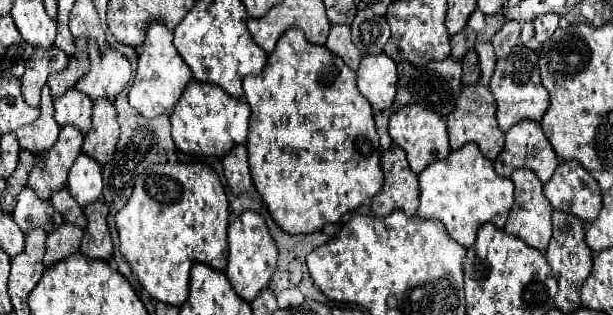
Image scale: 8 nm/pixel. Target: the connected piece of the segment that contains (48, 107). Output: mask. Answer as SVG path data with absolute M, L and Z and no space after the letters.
M44 86L42 88L42 102L40 102L40 116L34 124L24 126L16 132L20 148L30 150L32 154L44 152L48 148L52 148L58 140L58 132L60 126L54 120L54 108L52 108L52 96L50 96L50 88Z

